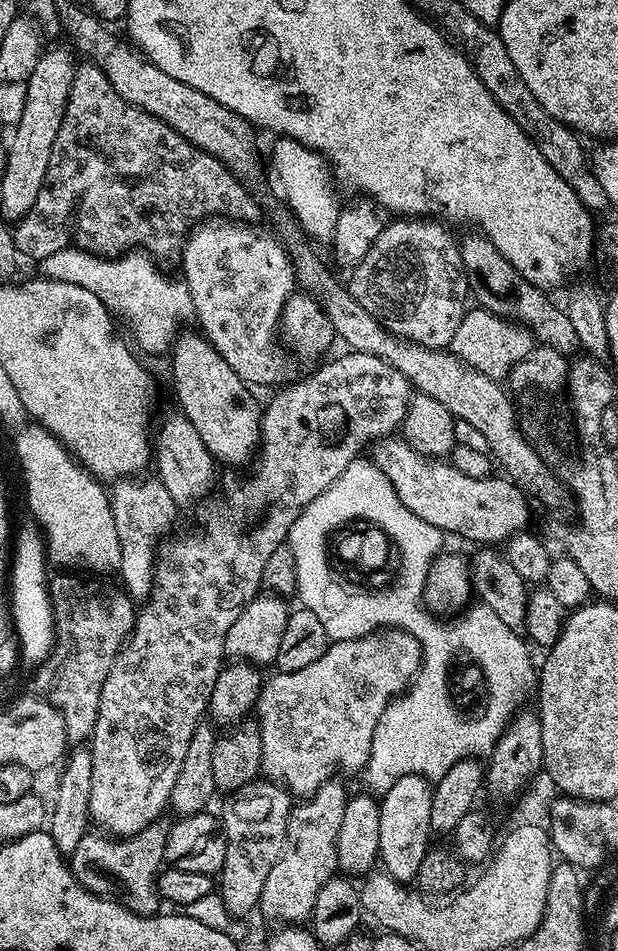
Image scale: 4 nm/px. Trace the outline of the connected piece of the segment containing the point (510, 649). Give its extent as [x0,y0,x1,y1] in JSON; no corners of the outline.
[286,458,538,794]

